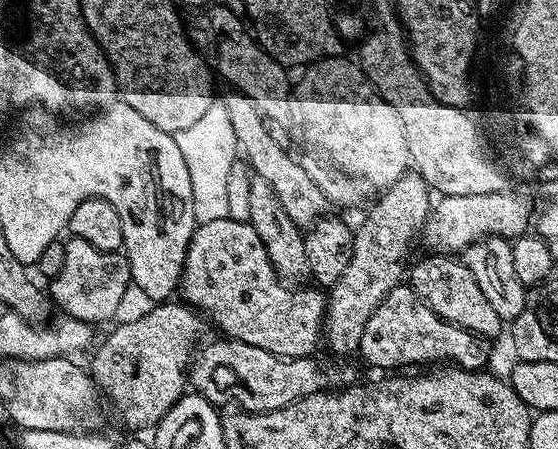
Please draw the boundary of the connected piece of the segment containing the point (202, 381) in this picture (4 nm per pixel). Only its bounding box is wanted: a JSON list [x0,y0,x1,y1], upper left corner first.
[189,338,356,413]

